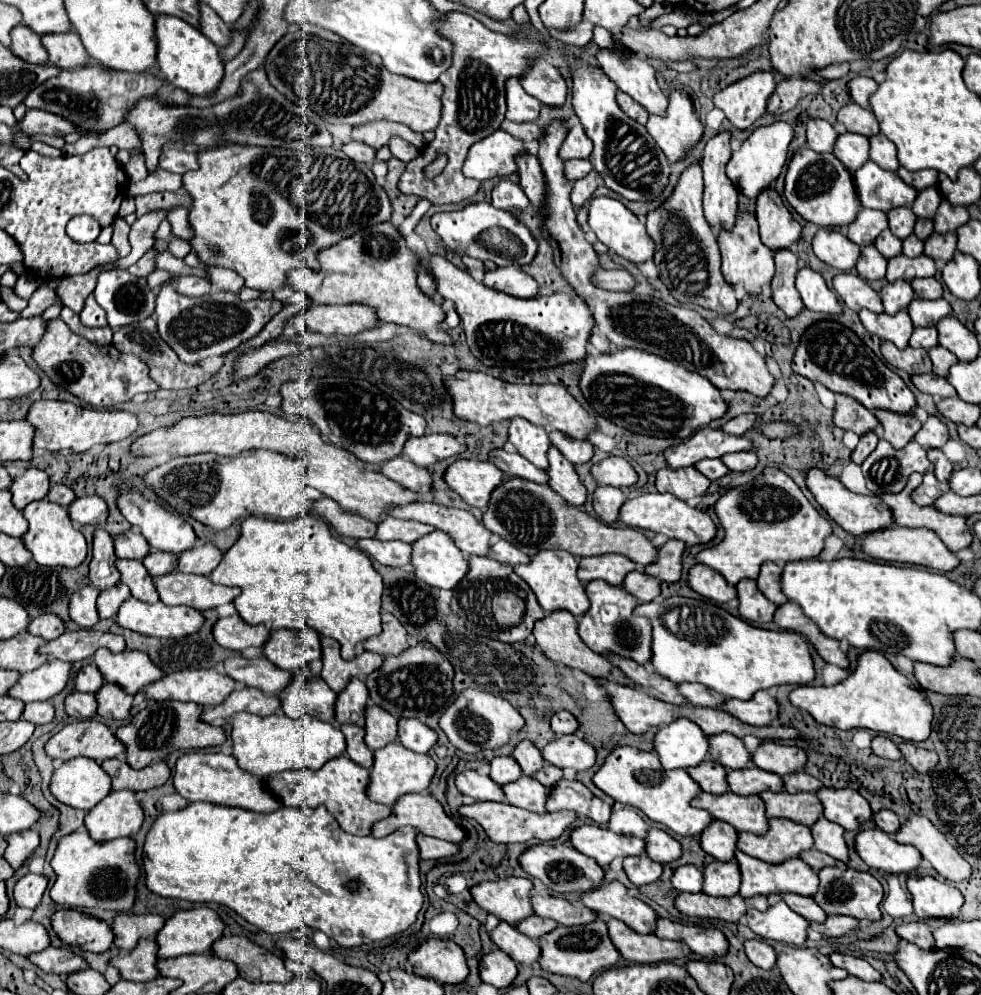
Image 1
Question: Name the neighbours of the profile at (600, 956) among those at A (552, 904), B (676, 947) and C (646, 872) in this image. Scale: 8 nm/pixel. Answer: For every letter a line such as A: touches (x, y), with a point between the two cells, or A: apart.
A: touches (577, 924)
B: touches (611, 941)
C: apart

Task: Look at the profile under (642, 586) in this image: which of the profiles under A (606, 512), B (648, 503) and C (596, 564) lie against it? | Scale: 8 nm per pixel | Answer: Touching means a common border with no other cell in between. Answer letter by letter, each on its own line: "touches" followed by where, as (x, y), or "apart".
A: apart
B: apart
C: touches (628, 574)

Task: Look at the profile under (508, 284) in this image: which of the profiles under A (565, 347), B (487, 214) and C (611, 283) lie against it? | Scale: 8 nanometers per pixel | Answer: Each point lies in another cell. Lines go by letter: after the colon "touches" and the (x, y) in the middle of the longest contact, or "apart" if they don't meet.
A: touches (507, 294)
B: touches (511, 265)
C: apart

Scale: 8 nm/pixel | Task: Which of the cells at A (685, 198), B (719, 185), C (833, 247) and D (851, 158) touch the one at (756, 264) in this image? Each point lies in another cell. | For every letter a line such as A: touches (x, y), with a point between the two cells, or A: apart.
A: touches (720, 261)
B: touches (733, 225)
C: apart
D: apart

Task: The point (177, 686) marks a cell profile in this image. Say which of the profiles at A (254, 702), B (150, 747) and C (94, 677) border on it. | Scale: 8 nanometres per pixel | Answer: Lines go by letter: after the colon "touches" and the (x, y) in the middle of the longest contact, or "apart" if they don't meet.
A: touches (223, 699)
B: touches (176, 700)
C: apart

